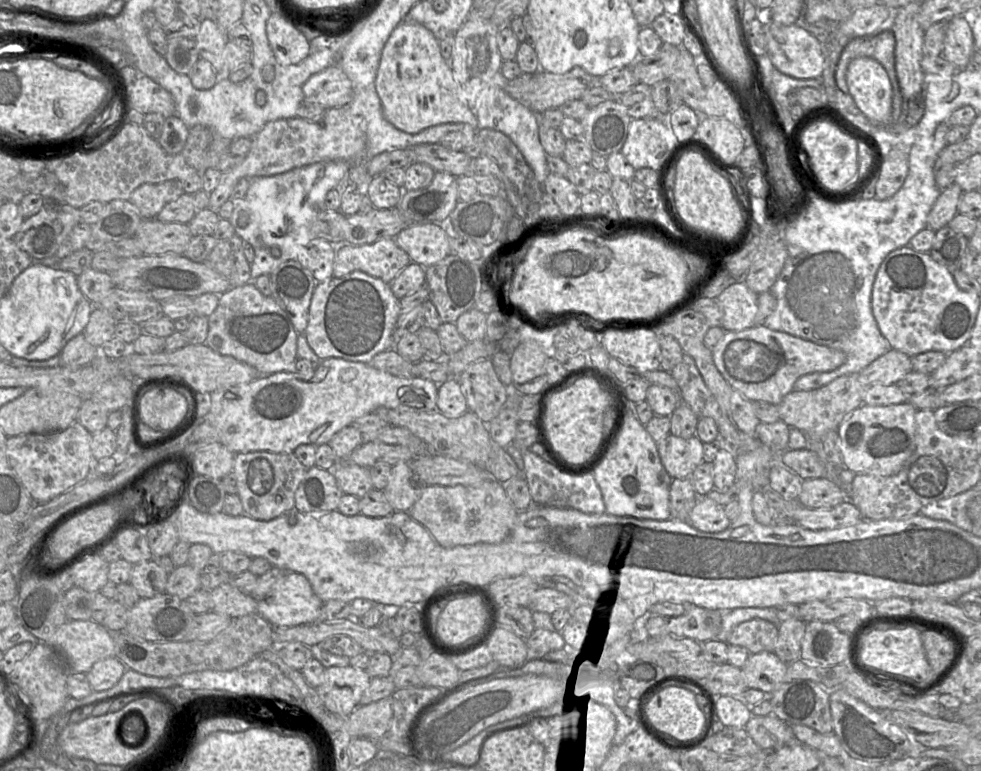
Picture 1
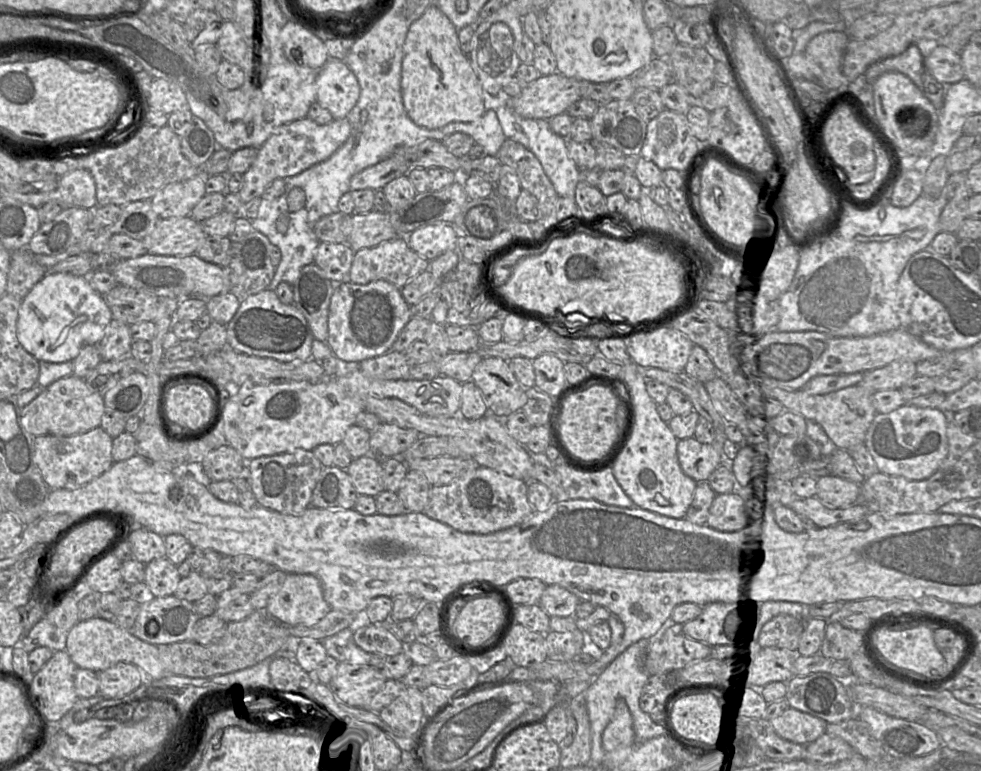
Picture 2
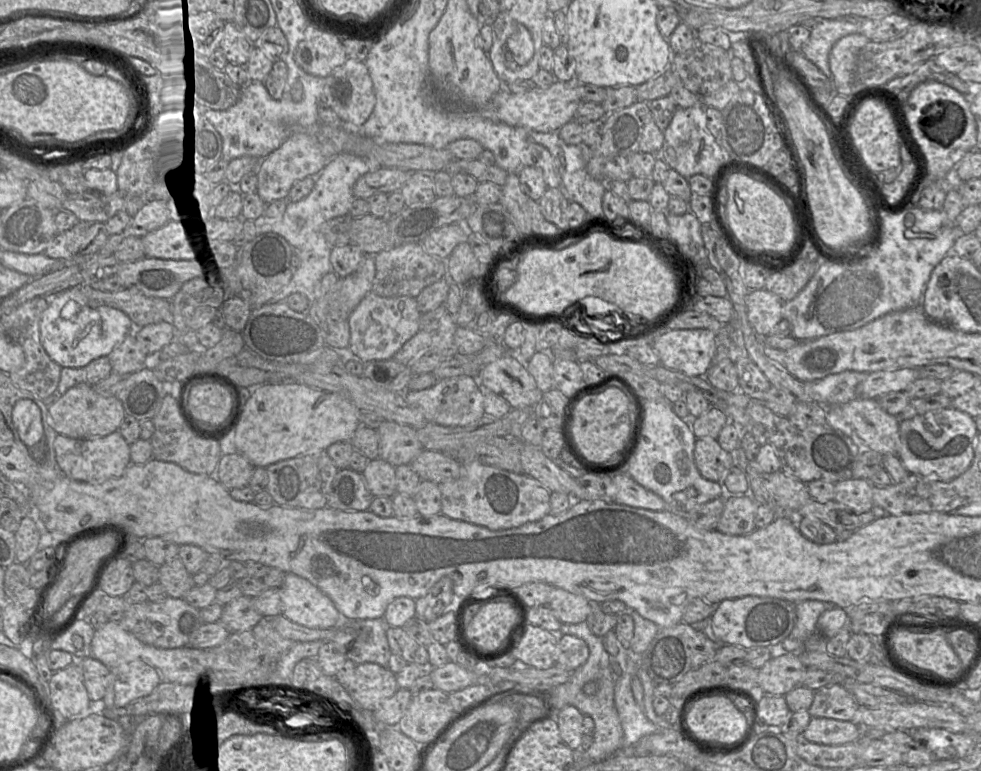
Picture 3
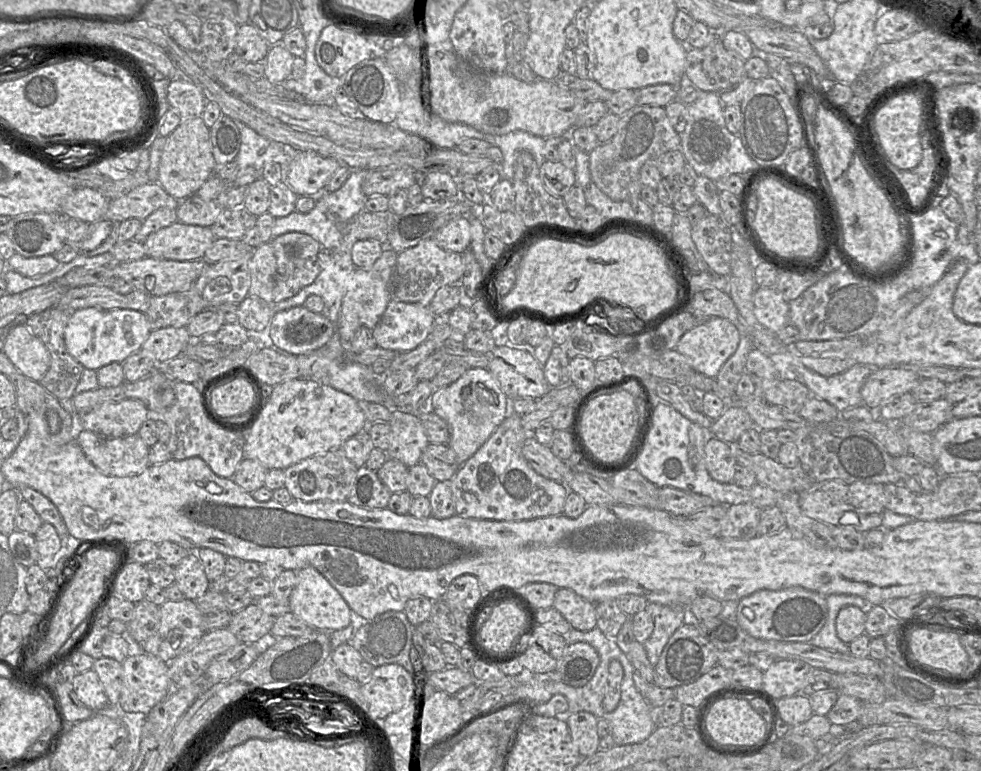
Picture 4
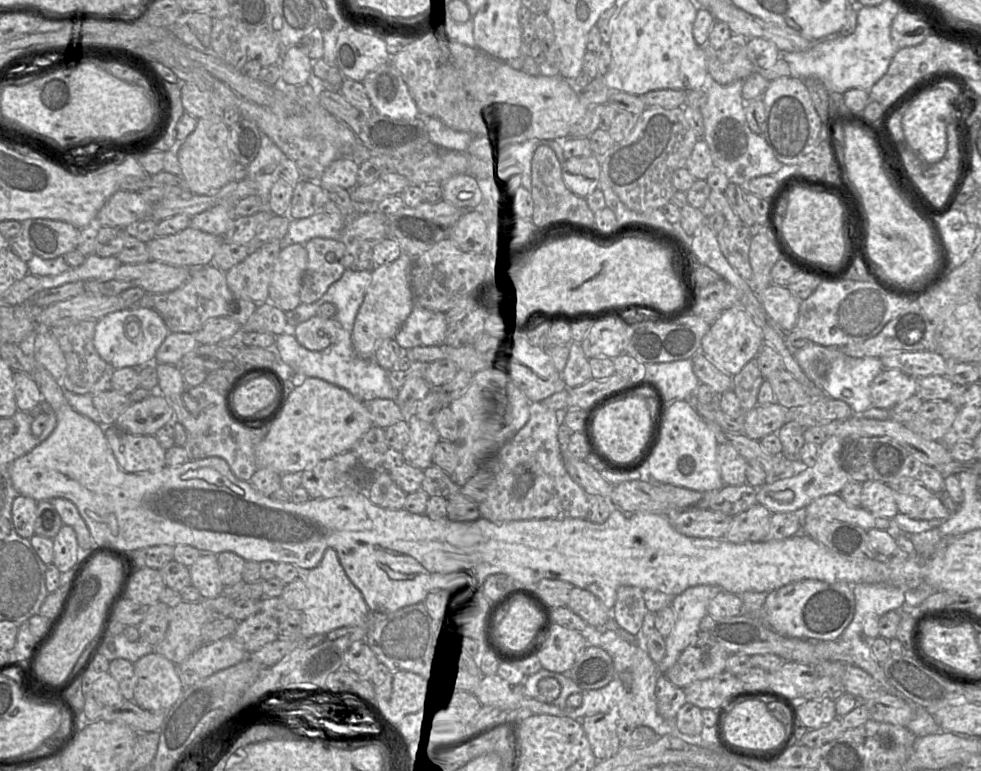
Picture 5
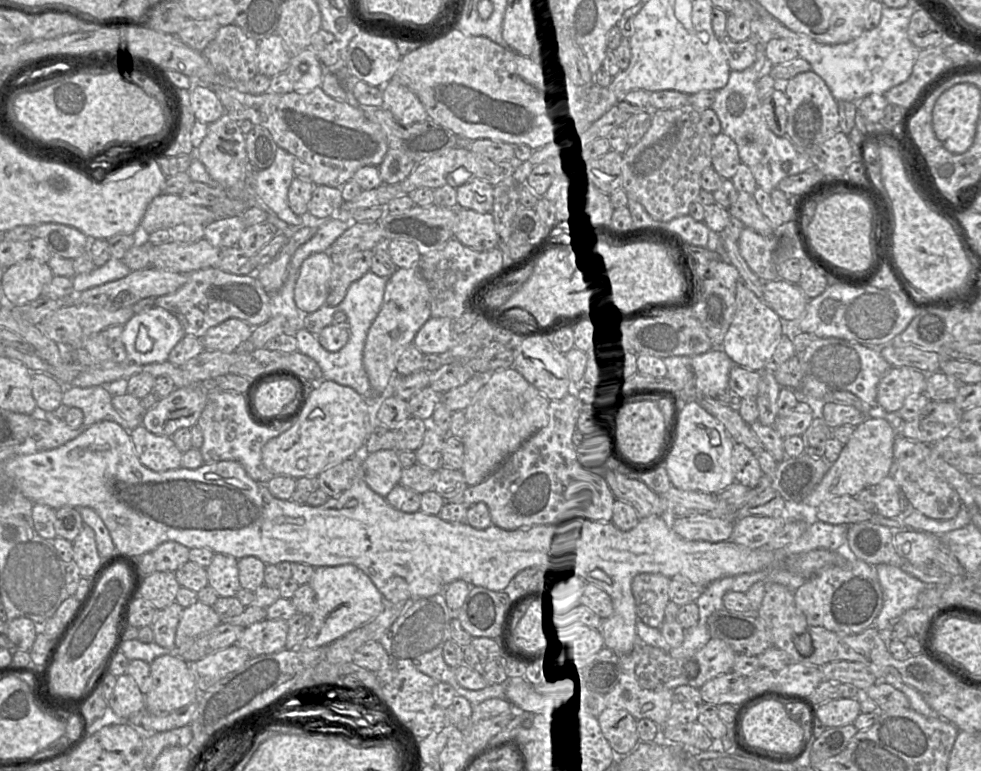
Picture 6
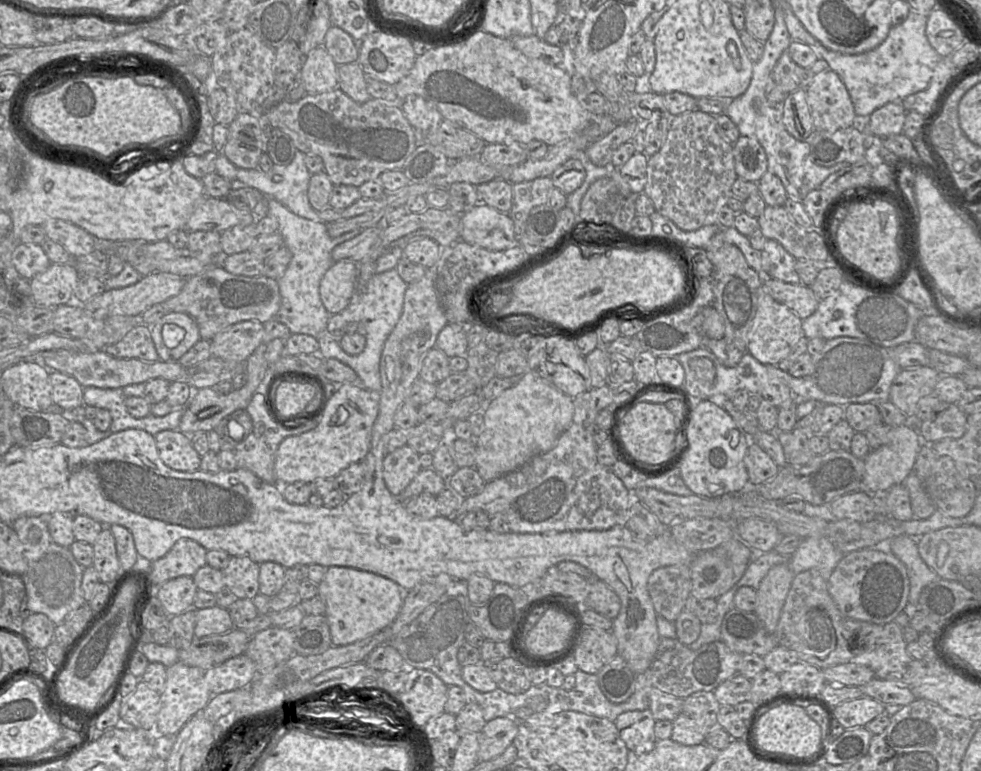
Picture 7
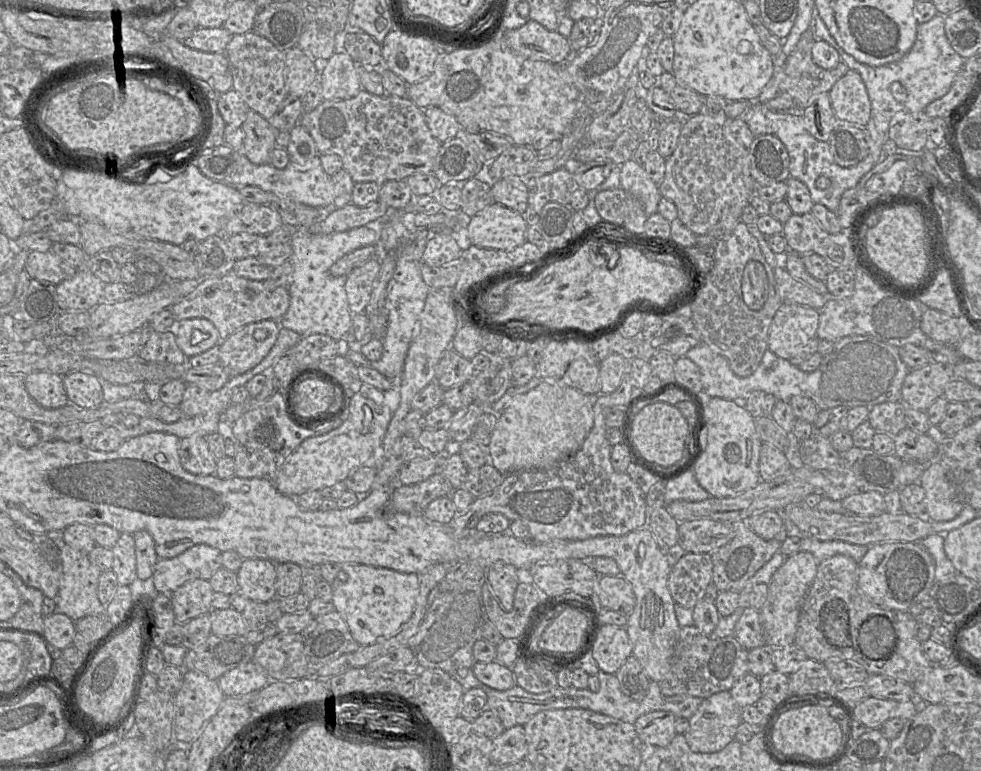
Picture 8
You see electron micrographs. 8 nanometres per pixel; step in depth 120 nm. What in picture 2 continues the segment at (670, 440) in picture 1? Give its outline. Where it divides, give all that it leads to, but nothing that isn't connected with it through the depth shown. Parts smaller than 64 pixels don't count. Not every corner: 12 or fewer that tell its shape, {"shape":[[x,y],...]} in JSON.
{"shape":[[679,440],[682,471],[697,483],[707,482],[724,463],[710,444]]}

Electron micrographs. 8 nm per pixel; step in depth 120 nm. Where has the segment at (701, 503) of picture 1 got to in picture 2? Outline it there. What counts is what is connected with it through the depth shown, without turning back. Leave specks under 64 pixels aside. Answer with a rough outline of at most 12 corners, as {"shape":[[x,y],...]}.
{"shape":[[716,495],[706,525],[720,532],[743,528],[743,500]]}

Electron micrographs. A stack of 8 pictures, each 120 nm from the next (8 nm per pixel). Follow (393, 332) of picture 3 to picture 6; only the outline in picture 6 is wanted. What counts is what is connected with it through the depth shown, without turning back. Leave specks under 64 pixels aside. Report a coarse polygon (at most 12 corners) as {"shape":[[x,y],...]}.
{"shape":[[430,317],[412,345],[423,354],[448,354],[452,320]]}

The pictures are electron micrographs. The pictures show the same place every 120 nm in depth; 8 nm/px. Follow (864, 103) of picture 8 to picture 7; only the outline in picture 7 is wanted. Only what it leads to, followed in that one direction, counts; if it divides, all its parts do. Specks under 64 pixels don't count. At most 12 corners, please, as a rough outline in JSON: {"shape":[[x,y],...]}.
{"shape":[[831,70],[803,89],[816,132],[853,127],[848,90]]}

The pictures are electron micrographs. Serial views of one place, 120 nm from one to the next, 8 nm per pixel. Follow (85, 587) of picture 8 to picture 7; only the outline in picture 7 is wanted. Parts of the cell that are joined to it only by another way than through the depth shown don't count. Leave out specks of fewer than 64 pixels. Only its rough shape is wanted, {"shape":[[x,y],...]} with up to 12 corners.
{"shape":[[47,517],[11,527],[28,561],[26,612],[61,624],[86,604],[85,568]]}

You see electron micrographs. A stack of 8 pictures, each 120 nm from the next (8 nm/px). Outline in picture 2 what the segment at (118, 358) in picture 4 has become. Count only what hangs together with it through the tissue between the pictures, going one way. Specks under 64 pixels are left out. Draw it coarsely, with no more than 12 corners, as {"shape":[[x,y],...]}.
{"shape":[[47,271],[21,299],[17,338],[72,362],[112,320],[88,278]]}

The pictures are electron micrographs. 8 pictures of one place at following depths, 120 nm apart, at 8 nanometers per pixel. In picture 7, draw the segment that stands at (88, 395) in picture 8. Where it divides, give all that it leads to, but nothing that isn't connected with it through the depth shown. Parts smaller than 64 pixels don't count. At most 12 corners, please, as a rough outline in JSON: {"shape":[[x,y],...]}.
{"shape":[[51,372],[55,406],[83,405],[84,387],[74,377]]}

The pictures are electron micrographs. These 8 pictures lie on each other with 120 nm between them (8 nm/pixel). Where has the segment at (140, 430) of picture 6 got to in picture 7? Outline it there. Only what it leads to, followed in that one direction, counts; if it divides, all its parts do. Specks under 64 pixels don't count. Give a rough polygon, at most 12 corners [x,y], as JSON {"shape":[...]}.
{"shape":[[154,435],[161,460],[177,471],[200,469],[191,436]]}

